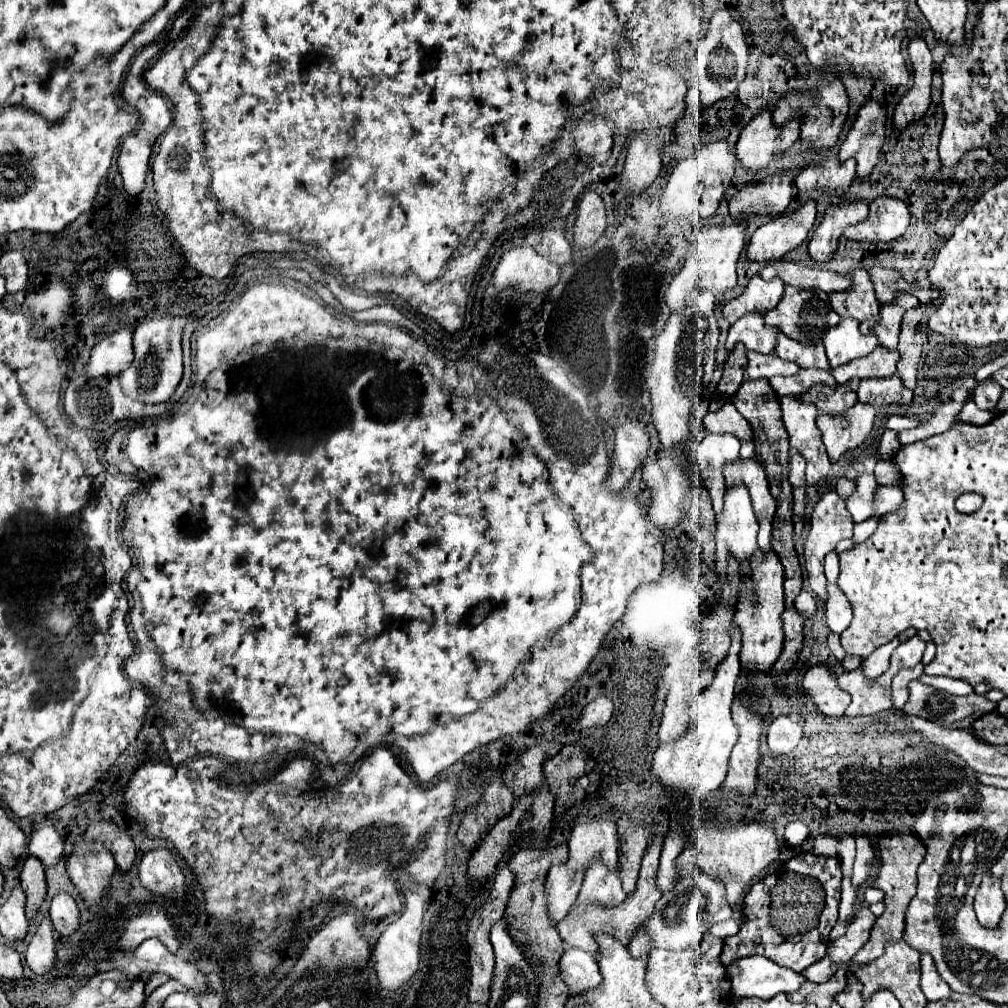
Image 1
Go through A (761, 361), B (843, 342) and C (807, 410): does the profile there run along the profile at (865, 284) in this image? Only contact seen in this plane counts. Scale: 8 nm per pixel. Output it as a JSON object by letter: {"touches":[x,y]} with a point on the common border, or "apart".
{"A":"apart","B":{"touches":[851,318]},"C":"apart"}

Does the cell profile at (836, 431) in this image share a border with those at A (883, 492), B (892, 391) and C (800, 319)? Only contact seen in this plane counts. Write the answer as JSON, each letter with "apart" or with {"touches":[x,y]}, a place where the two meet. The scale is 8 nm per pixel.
{"A":"apart","B":{"touches":[869,403]},"C":"apart"}

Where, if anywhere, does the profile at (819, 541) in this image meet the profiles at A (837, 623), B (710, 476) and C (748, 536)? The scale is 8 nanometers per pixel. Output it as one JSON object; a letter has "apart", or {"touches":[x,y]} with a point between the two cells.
{"A":{"touches":[827,593]},"B":"apart","C":"apart"}

